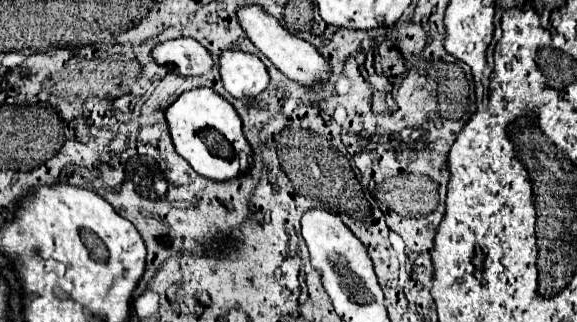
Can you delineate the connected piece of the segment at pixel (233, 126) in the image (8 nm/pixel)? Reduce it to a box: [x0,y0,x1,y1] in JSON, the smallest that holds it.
[165,88,253,180]

